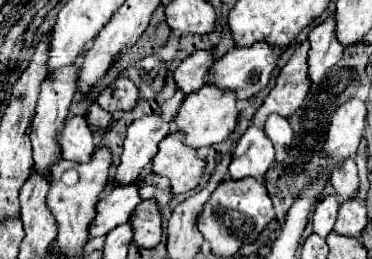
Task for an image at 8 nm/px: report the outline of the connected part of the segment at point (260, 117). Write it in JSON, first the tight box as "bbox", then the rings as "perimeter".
{"bbox":[252,42,310,128],"perimeter":[[[302,42],[294,56],[288,60],[288,64],[282,68],[276,86],[272,88],[272,92],[268,94],[268,98],[264,100],[264,104],[258,108],[258,112],[252,118],[252,124],[262,128],[266,118],[270,114],[280,114],[284,118],[288,118],[290,114],[294,114],[298,110],[298,106],[302,106],[310,82],[308,82],[308,64],[306,64],[306,54],[308,54],[310,44]]]}

